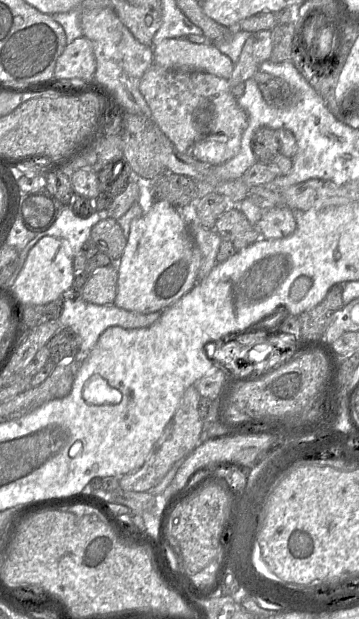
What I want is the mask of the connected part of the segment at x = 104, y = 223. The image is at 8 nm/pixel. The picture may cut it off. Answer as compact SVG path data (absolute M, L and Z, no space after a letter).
M103 217L91 230L90 239L98 250L118 261L123 254L127 239L116 219Z

